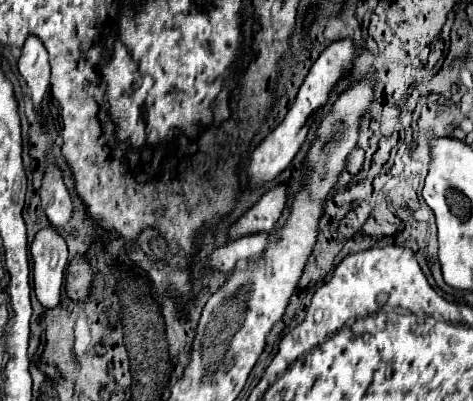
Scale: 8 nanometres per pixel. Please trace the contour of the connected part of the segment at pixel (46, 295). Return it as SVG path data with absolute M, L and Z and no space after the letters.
M43 228L37 232L31 244L33 258L33 288L43 308L55 308L59 304L63 272L67 266L67 244L55 228Z

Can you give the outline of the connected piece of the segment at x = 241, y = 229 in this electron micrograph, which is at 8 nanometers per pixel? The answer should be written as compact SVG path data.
M279 184L275 188L271 188L269 192L265 192L259 202L249 208L239 220L237 224L231 226L229 236L231 238L239 238L245 236L249 232L271 232L279 220L279 216L285 210L285 202L287 202L287 184Z

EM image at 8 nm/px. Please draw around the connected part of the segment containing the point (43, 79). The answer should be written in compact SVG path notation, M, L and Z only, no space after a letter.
M29 36L27 44L23 46L17 68L31 90L35 108L39 108L49 88L49 60L43 44L35 36Z

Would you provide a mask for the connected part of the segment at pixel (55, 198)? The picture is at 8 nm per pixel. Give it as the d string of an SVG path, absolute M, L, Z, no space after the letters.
M55 160L49 162L43 186L41 186L41 206L53 226L63 226L69 222L73 212L73 198L67 186L63 184L61 170Z

